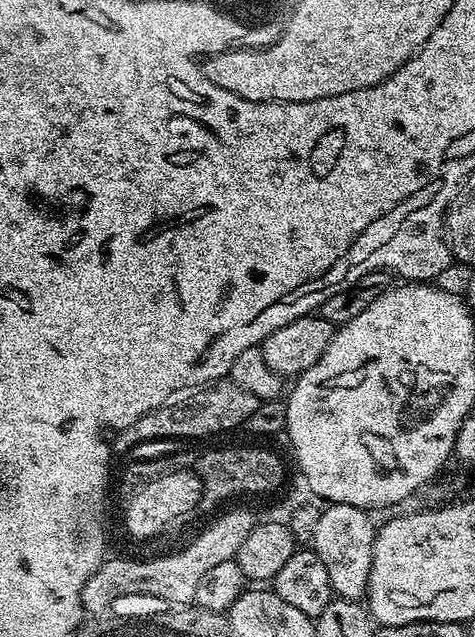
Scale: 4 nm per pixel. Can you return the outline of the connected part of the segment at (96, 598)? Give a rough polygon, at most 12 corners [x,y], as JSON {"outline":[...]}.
{"outline":[[230,509],[183,549],[103,560],[80,605],[135,593],[189,606],[200,577],[235,560],[256,518]]}

